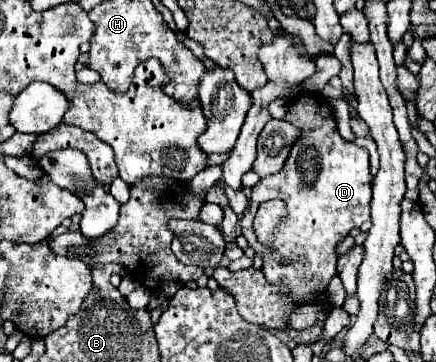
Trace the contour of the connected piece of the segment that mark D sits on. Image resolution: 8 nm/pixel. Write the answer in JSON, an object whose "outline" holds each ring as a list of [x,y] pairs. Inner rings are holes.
{"outline":[[[303,92],[299,98],[295,98],[289,104],[287,116],[285,120],[291,120],[291,124],[297,124],[297,128],[301,128],[301,136],[299,140],[295,140],[289,158],[285,162],[285,166],[273,174],[263,178],[251,194],[249,200],[249,208],[245,210],[243,218],[241,218],[241,230],[243,236],[247,238],[249,246],[261,254],[265,258],[263,264],[263,272],[265,278],[271,284],[283,284],[283,290],[287,294],[291,294],[293,300],[297,300],[297,304],[307,304],[309,300],[313,300],[313,296],[321,294],[329,280],[337,274],[337,254],[335,254],[335,246],[349,234],[351,228],[359,228],[365,220],[369,220],[369,202],[371,202],[371,176],[369,176],[369,152],[353,142],[345,142],[339,132],[337,132],[337,124],[335,124],[335,116],[331,112],[331,106],[327,102],[325,96],[321,94],[313,94],[313,92]],[[267,200],[283,200],[285,202],[285,224],[281,224],[275,230],[275,238],[271,244],[263,244],[257,240],[255,232],[253,232],[253,220],[255,214],[259,210],[259,204],[267,202]],[[277,254],[283,260],[295,260],[299,258],[295,264],[283,264],[277,260]]]}

